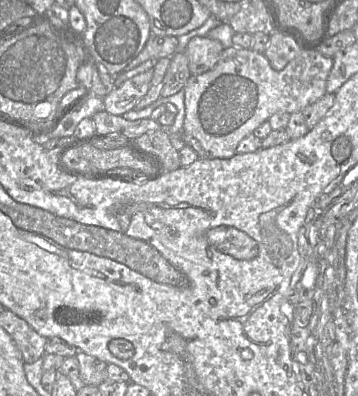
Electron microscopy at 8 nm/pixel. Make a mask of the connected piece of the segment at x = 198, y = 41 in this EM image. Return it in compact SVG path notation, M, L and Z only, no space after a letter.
M207 36L190 39L185 49L191 75L200 75L212 70L224 50L222 43Z

